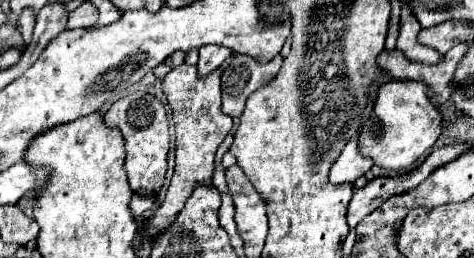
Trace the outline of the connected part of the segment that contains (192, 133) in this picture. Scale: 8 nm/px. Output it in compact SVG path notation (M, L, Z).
M178 65L176 69L170 69L170 73L162 79L162 91L168 99L168 105L172 107L172 117L176 125L176 167L162 205L154 209L154 213L150 215L144 235L150 239L162 235L176 221L176 215L180 213L180 209L184 207L198 183L212 187L216 149L234 127L234 119L222 113L220 71L210 73L208 79L200 79L194 65Z

